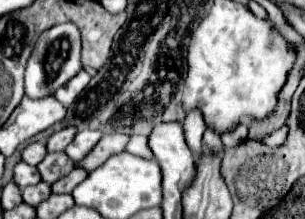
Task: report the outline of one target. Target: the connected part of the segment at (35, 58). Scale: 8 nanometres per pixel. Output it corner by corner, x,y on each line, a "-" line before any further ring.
62,23
56,27
50,27
48,31
44,31
38,41
36,47
28,59
26,65
26,95
30,99
42,99
48,95
54,95
56,89
64,87
72,75
76,75
80,71
80,31
76,25
72,23

